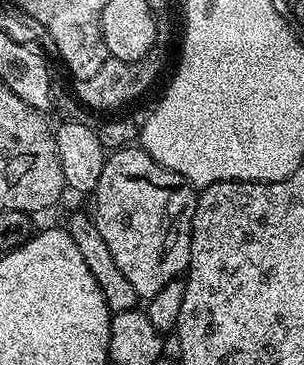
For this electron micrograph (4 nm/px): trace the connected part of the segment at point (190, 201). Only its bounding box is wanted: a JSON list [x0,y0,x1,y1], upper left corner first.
[93,144,196,300]

